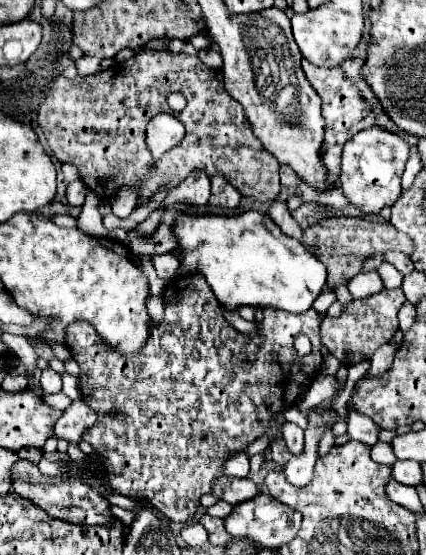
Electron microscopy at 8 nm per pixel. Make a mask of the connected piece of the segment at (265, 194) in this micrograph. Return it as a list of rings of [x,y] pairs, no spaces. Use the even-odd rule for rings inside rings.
[[[146,49],[140,55],[134,55],[132,59],[124,61],[124,63],[114,63],[110,69],[100,71],[90,77],[78,75],[74,79],[66,79],[60,75],[52,83],[50,91],[46,93],[44,103],[38,109],[38,125],[52,149],[54,157],[60,163],[70,163],[70,165],[78,167],[80,179],[86,183],[86,187],[92,193],[100,195],[102,199],[112,199],[124,185],[128,185],[128,187],[138,189],[136,207],[142,207],[154,197],[154,193],[160,187],[174,189],[192,171],[204,171],[208,177],[218,173],[218,175],[226,177],[230,181],[230,185],[234,185],[238,189],[238,193],[242,197],[252,197],[262,203],[274,201],[280,195],[278,161],[274,161],[274,157],[270,157],[270,153],[266,153],[266,149],[262,149],[262,143],[254,137],[250,123],[246,121],[242,105],[238,101],[234,101],[226,93],[226,89],[222,89],[222,71],[206,67],[198,57],[190,57],[190,55],[172,57],[166,51]],[[172,91],[180,91],[186,97],[188,103],[186,103],[184,111],[174,113],[168,107],[166,97]],[[158,113],[172,113],[178,121],[184,123],[186,135],[178,147],[170,149],[160,159],[154,161],[146,147],[144,131],[146,131],[148,121]]]

